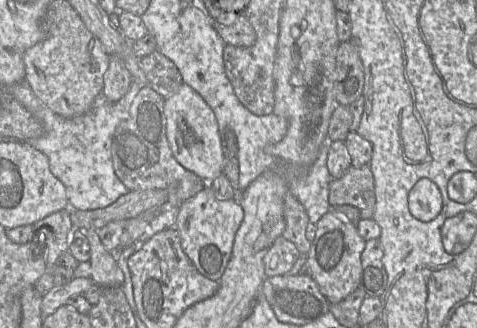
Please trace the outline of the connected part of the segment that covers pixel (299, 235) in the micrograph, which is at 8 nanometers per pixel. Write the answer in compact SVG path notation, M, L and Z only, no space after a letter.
M290 192L284 197L285 229L283 236L295 244L302 255L308 255L311 242L306 237L309 218L303 205Z

